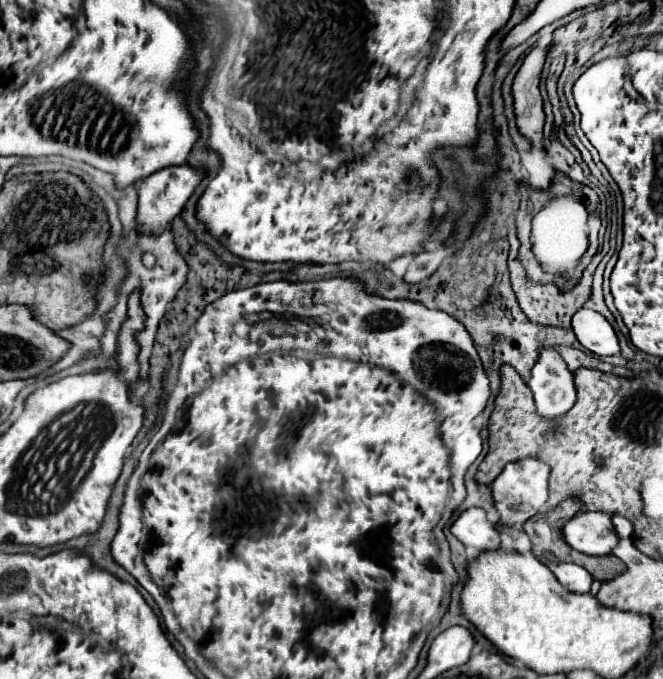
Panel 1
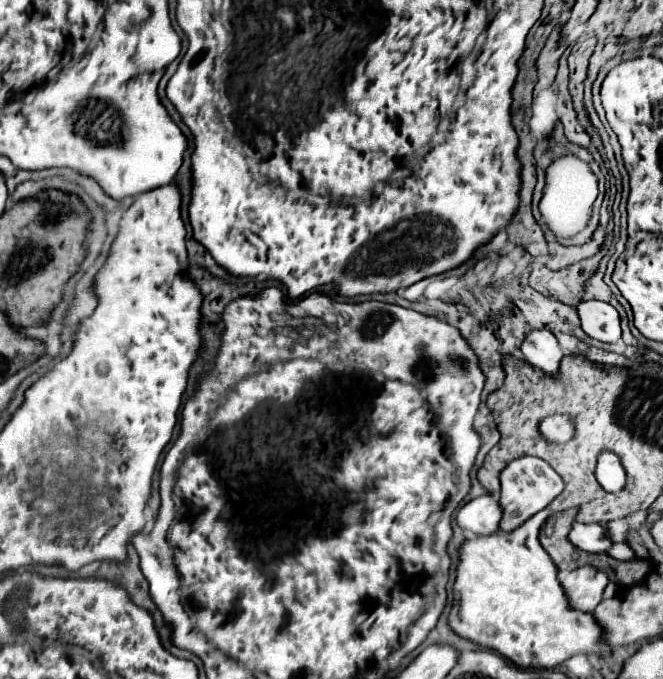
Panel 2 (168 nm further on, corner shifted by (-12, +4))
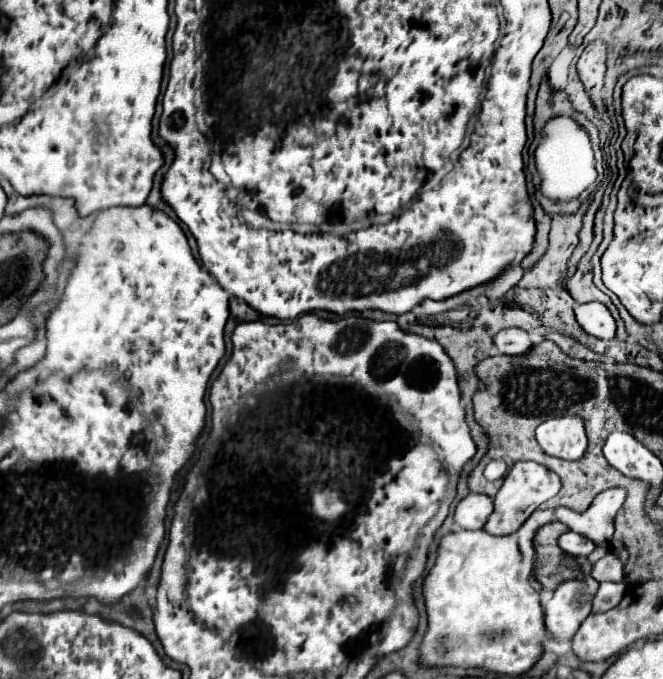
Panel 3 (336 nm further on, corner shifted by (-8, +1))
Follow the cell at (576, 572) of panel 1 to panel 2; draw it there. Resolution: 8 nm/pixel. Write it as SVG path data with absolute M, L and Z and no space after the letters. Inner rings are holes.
M582 566L572 570L564 580L564 592L574 608L594 610L602 600L602 590L608 584L608 576L594 566Z

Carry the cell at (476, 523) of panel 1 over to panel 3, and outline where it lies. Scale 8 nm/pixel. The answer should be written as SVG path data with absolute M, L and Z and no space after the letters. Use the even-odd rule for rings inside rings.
M468 493L458 505L454 513L456 525L462 529L482 529L484 521L492 513L492 499L482 493Z

